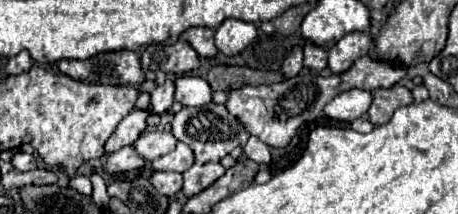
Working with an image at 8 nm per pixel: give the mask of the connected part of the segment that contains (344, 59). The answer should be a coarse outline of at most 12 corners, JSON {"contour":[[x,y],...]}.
{"contour":[[351,32],[329,50],[329,68],[343,74],[369,54],[371,36]]}

